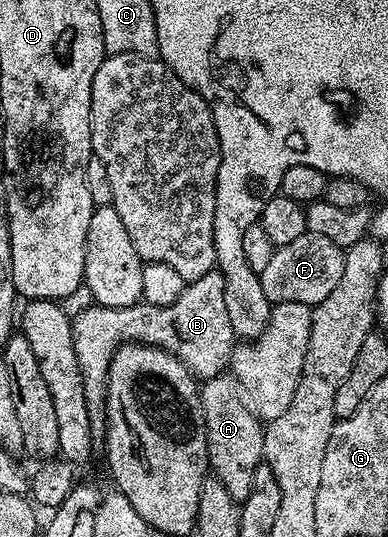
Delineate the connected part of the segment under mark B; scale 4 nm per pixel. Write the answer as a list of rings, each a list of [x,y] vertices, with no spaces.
[[[218,270],[202,274],[202,278],[185,283],[178,302],[170,306],[154,306],[139,303],[129,308],[103,308],[93,302],[78,315],[71,317],[74,354],[82,376],[82,390],[88,418],[92,423],[93,437],[104,435],[106,413],[104,400],[108,397],[108,367],[112,355],[121,344],[153,344],[165,348],[187,366],[193,376],[201,381],[227,373],[232,354],[238,347],[238,337],[230,326],[230,314],[226,314],[226,290],[224,275]]]

